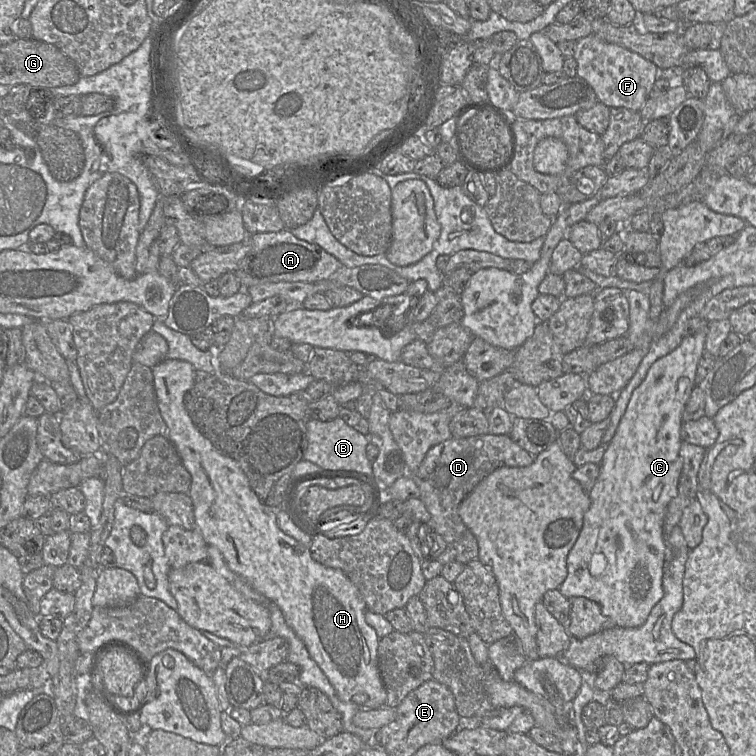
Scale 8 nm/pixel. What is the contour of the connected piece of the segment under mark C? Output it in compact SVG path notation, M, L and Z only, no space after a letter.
M698 333L684 337L679 346L671 353L655 361L645 379L634 390L626 411L618 425L612 440L605 446L605 453L600 464L600 473L589 493L590 507L584 514L583 526L579 536L567 556L567 577L560 585L559 591L566 598L584 597L599 604L601 613L614 623L614 627L637 628L643 625L652 608L664 596L663 573L666 560L666 535L664 531L664 519L670 501L677 495L678 483L682 471L682 459L680 447L682 444L681 427L683 424L683 412L695 387L695 377L698 363L705 352L706 333Z

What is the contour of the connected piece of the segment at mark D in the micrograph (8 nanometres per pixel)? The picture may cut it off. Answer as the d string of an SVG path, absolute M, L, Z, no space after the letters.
M485 434L454 438L429 449L421 465L414 472L407 472L420 490L420 499L431 515L431 525L447 544L457 551L456 561L467 564L479 555L474 534L462 521L458 508L463 499L486 476L499 467L527 467L535 456L516 444L509 435Z

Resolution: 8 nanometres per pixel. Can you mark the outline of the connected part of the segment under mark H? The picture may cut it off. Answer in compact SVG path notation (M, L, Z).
M165 358L152 367L152 373L158 407L168 427L168 439L176 447L192 478L189 496L193 502L197 530L209 546L220 550L234 573L278 605L286 623L304 642L310 656L326 675L340 700L355 703L362 709L383 707L387 693L378 668L380 639L375 629L365 621L367 607L357 587L343 571L316 562L309 548L285 534L277 523L277 508L262 504L237 462L220 453L193 424L184 406L185 394L196 383L193 365L185 360Z

